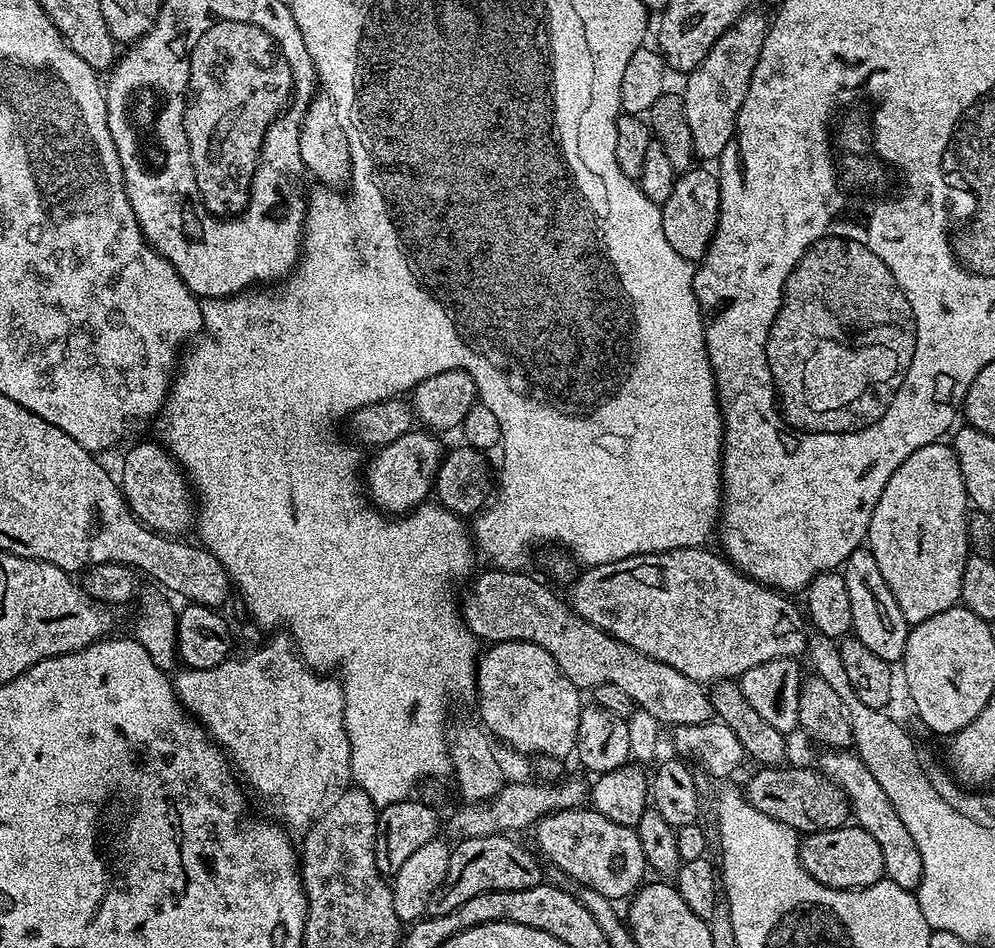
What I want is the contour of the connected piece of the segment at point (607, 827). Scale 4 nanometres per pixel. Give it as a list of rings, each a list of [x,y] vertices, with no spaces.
[[[591,807],[563,808],[561,812],[552,812],[536,821],[534,831],[535,847],[545,861],[548,859],[558,871],[577,880],[577,885],[598,890],[598,894],[607,900],[620,902],[627,892],[635,893],[645,883],[644,872],[648,863],[642,854],[642,842],[638,842],[636,829],[610,822]]]

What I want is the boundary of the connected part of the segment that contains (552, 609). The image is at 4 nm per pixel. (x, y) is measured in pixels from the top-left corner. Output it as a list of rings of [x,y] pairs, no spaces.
[[[488,571],[492,572],[477,575],[471,581],[472,589],[462,596],[464,624],[477,641],[488,640],[489,645],[494,645],[517,640],[542,646],[575,688],[595,690],[600,684],[618,686],[626,690],[635,707],[646,710],[664,726],[694,726],[713,719],[712,703],[697,680],[678,674],[674,666],[636,652],[626,642],[586,622],[586,618],[573,612],[571,603],[563,604],[542,581],[527,576],[527,571]]]

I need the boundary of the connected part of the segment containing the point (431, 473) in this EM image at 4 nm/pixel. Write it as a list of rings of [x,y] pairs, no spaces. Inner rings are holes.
[[[413,430],[402,434],[402,438],[395,442],[383,445],[369,464],[367,461],[366,490],[377,509],[400,516],[412,511],[431,495],[442,459],[442,449],[435,439],[439,440],[431,431]]]

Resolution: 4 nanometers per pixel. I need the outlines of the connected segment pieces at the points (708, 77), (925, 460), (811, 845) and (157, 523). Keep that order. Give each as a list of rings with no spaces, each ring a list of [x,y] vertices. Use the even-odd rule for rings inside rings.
[[[756,11],[745,12],[737,24],[722,34],[697,68],[687,73],[688,85],[682,89],[686,122],[690,122],[692,145],[696,156],[704,159],[701,161],[719,161],[722,150],[726,150],[735,137],[738,114],[748,93],[750,78],[756,75],[756,67],[764,55],[764,39],[770,34],[769,17]]]
[[[937,442],[922,446],[922,450],[914,450],[914,454],[890,474],[890,482],[886,482],[886,490],[882,490],[882,498],[878,498],[874,506],[866,546],[874,554],[874,562],[878,562],[878,570],[882,570],[882,578],[886,578],[886,586],[890,586],[890,594],[894,594],[894,602],[898,602],[898,610],[902,610],[902,618],[906,618],[909,626],[926,622],[926,618],[934,618],[934,614],[942,614],[942,610],[960,604],[962,570],[970,555],[967,540],[969,513],[962,470],[958,470],[955,450],[947,443]]]
[[[858,826],[809,832],[800,841],[800,861],[807,872],[828,888],[871,888],[885,879],[882,850]]]
[[[157,441],[134,445],[122,462],[118,483],[128,508],[145,527],[171,537],[184,532],[196,522],[196,503],[191,485],[177,463],[164,446]]]

